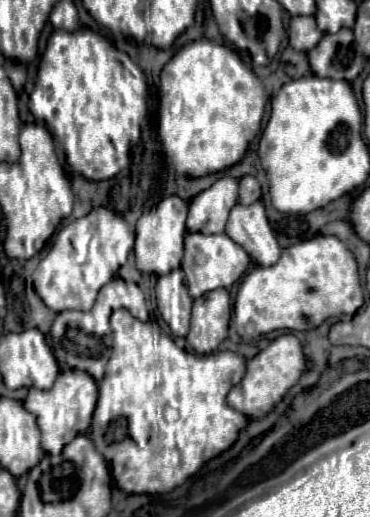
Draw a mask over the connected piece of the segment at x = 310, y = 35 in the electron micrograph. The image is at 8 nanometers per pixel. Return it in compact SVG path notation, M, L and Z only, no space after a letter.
M292 17L288 27L290 47L296 51L310 51L322 37L322 31L316 27L314 17Z

